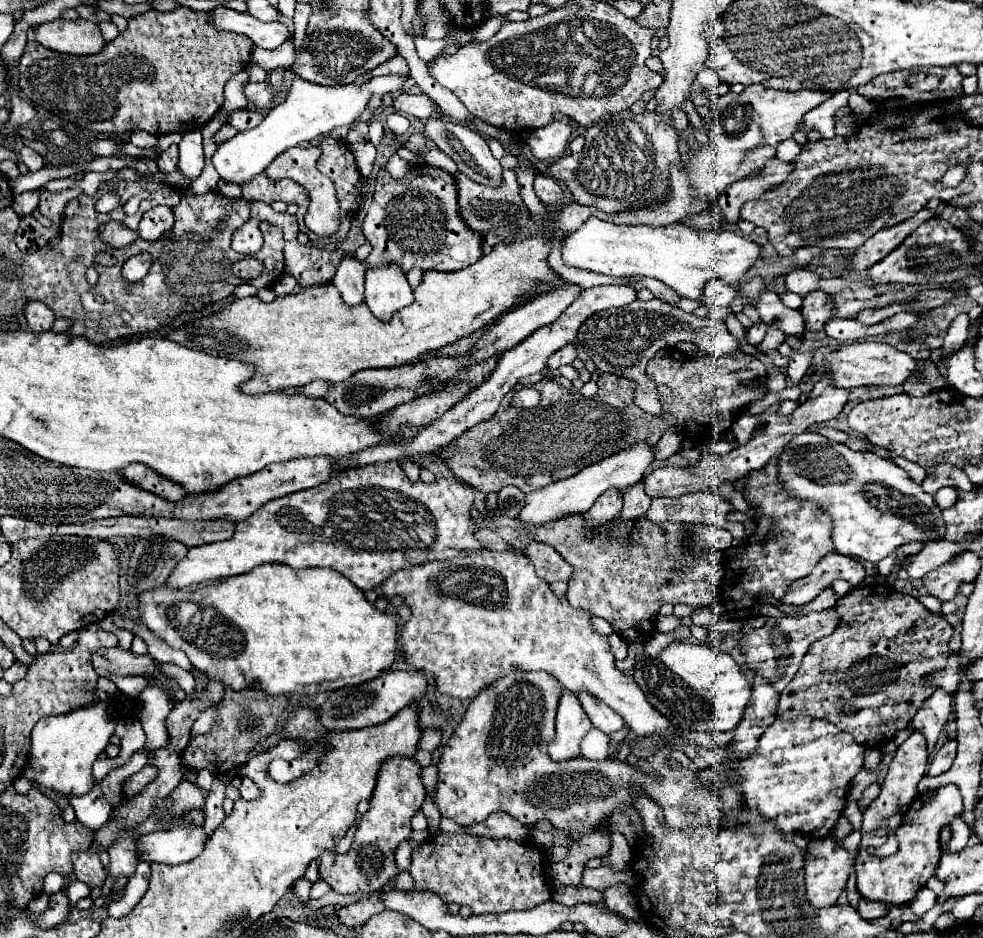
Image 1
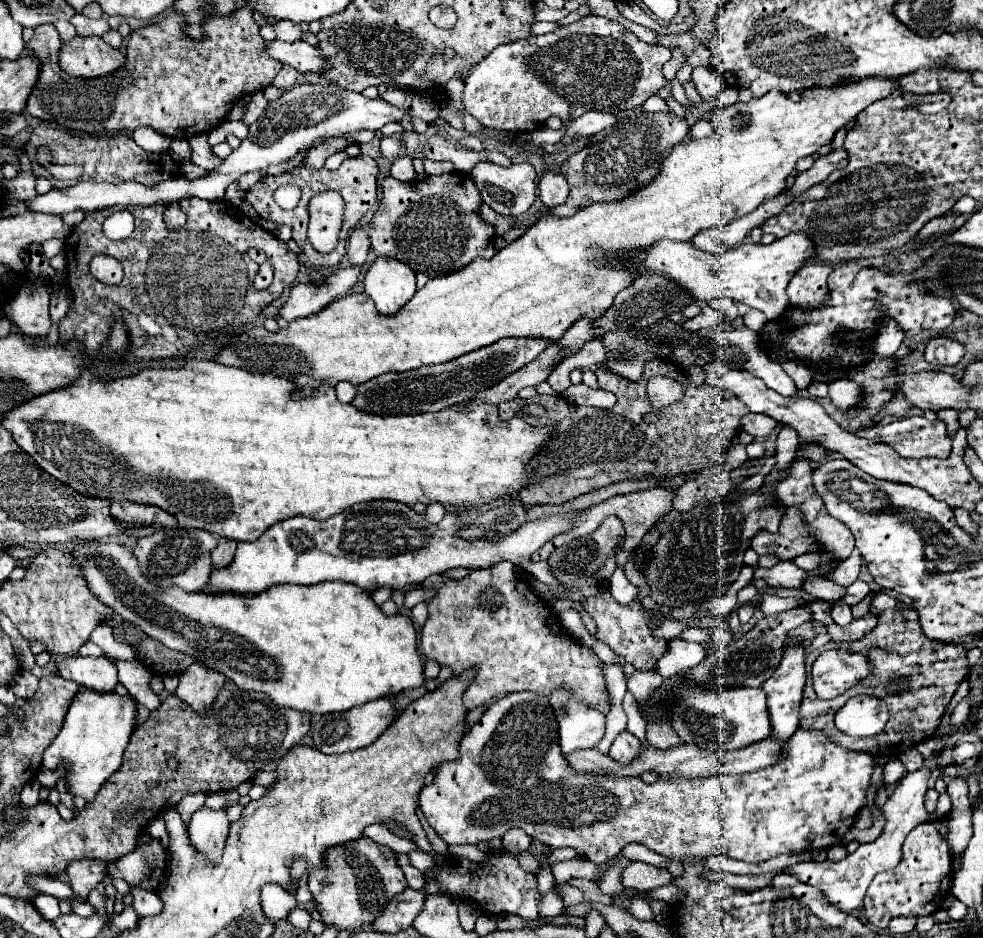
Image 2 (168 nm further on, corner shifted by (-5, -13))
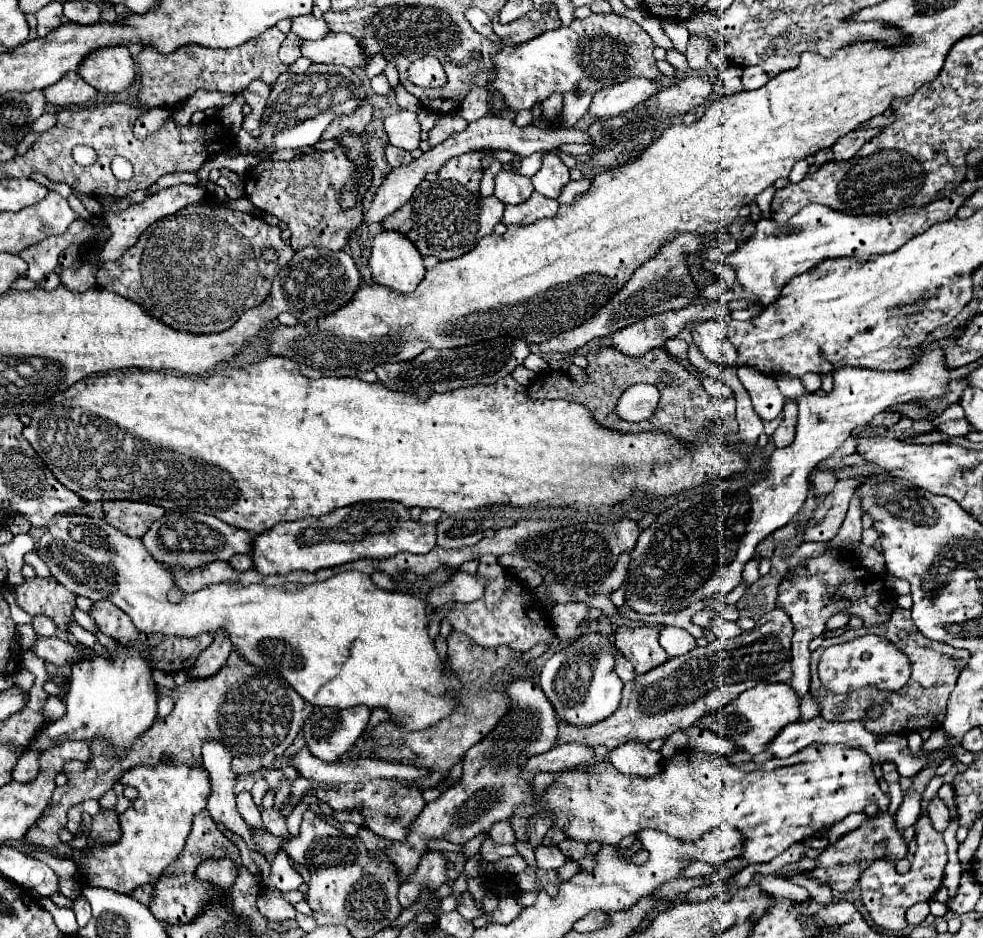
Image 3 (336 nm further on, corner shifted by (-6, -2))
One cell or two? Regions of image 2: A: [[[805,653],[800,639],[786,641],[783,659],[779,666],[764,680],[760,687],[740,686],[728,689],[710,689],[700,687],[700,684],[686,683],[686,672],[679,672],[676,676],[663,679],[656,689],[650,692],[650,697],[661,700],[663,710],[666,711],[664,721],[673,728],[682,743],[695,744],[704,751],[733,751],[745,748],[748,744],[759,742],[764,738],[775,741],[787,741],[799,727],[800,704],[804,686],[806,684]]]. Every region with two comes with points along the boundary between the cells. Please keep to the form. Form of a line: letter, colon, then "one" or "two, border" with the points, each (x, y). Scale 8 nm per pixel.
A: two, border (760, 687), (765, 695), (767, 720), (770, 726), (769, 737)

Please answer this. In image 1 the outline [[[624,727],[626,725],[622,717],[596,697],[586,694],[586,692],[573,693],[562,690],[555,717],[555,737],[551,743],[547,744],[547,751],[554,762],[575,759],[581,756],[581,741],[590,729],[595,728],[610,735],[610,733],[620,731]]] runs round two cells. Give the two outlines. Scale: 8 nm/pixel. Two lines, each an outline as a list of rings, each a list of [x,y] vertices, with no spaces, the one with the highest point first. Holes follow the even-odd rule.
[[[562,690],[555,717],[555,737],[547,744],[550,758],[554,762],[561,762],[581,756],[582,738],[592,728],[577,693]]]
[[[586,692],[577,693],[578,700],[587,713],[593,728],[610,735],[620,729],[624,729],[626,725],[622,717],[615,713],[611,707],[596,697],[586,694]]]

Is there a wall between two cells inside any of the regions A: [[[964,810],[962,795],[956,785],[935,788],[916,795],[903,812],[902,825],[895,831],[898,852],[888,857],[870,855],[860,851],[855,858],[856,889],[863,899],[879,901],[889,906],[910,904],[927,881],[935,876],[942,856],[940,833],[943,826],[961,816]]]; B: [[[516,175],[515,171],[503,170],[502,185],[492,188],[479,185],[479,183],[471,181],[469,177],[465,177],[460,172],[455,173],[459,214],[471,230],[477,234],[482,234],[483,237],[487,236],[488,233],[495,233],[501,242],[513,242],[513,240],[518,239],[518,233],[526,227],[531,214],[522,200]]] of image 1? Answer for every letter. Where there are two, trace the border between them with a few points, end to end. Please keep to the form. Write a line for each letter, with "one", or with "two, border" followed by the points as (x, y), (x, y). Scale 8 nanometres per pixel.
A: one
B: one

